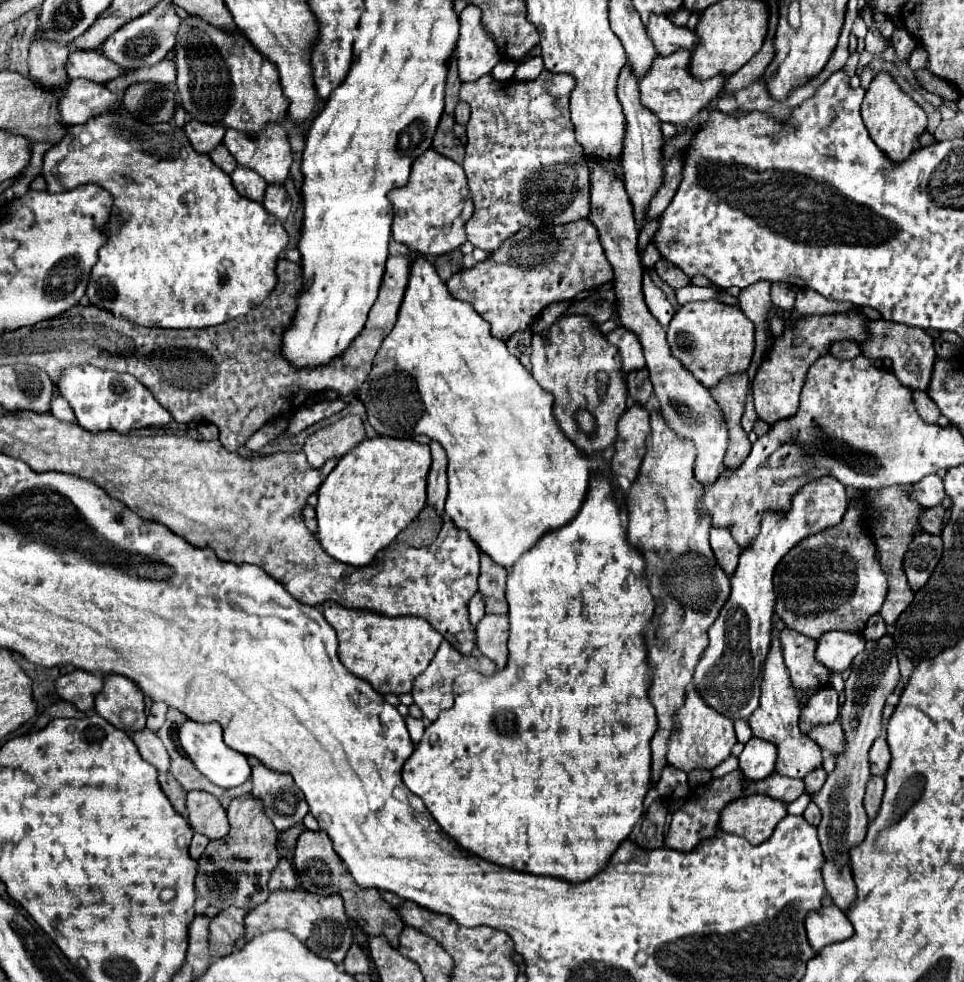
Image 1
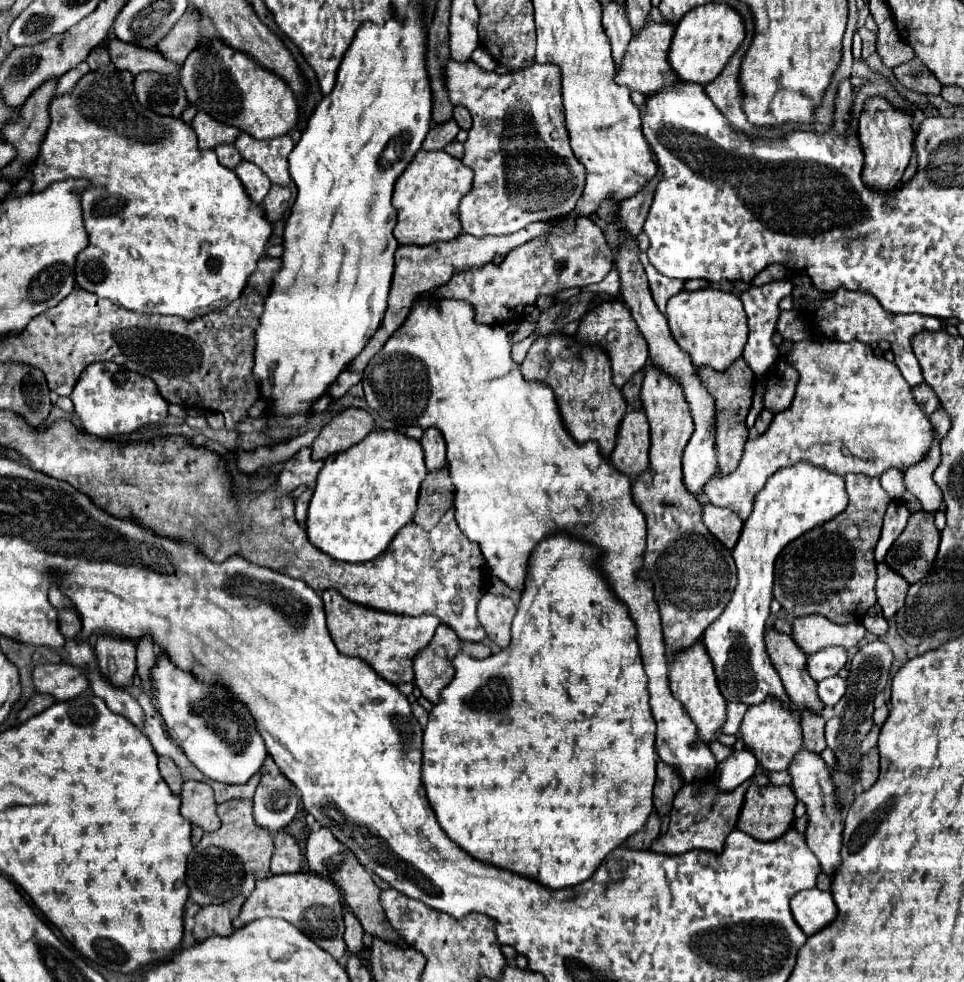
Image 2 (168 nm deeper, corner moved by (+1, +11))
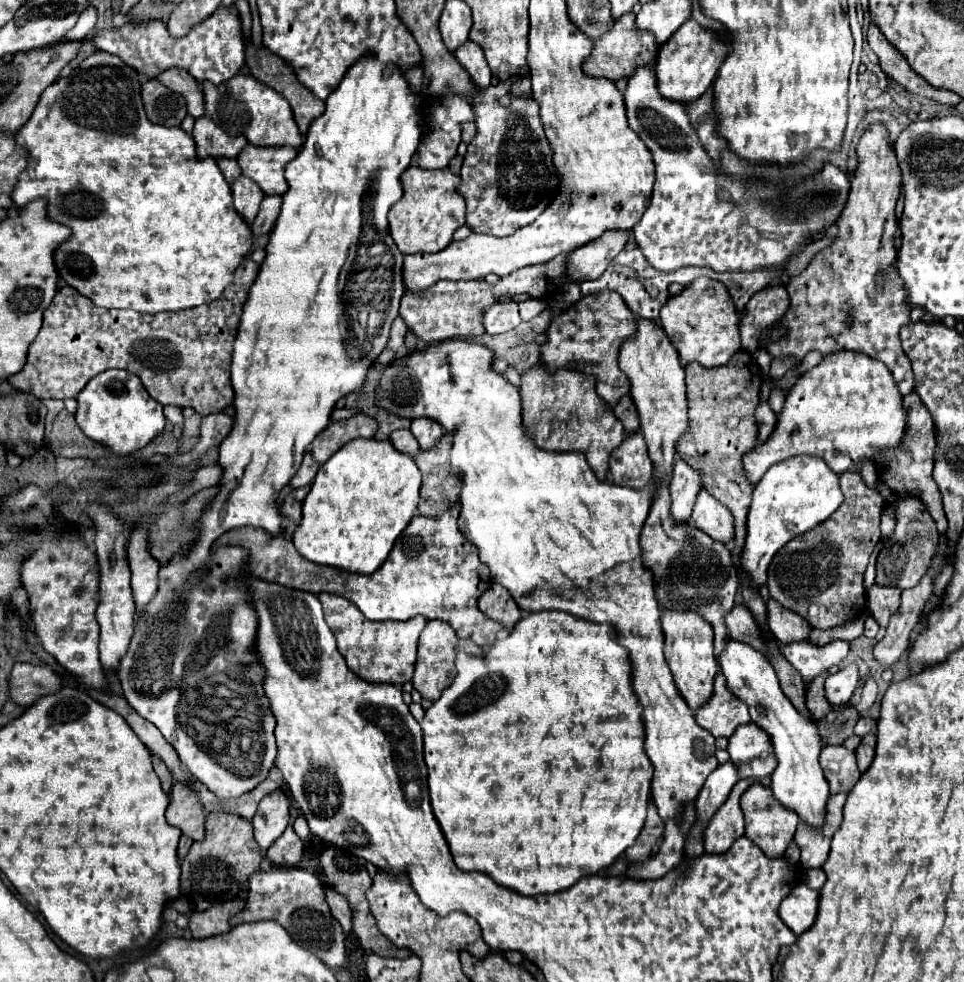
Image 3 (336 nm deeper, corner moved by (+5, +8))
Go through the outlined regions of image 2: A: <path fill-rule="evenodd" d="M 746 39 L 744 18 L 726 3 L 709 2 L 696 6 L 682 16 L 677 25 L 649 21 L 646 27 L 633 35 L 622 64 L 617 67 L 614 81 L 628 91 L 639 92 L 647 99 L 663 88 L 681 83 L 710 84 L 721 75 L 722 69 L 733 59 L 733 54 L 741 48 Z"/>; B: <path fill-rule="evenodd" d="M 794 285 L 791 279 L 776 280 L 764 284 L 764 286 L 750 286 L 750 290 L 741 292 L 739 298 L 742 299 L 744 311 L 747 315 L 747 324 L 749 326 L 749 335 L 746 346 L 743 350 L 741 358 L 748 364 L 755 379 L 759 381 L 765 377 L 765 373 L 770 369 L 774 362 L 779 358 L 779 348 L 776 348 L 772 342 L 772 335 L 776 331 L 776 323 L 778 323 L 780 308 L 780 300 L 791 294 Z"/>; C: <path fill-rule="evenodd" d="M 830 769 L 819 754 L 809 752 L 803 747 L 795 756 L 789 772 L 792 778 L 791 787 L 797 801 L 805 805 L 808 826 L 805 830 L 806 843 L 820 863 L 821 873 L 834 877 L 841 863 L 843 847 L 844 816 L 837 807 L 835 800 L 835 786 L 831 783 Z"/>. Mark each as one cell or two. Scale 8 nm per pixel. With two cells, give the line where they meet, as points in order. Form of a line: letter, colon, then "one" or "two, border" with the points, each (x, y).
A: two, border (676, 26), (667, 51), (667, 59), (670, 68), (680, 81)
B: one
C: one

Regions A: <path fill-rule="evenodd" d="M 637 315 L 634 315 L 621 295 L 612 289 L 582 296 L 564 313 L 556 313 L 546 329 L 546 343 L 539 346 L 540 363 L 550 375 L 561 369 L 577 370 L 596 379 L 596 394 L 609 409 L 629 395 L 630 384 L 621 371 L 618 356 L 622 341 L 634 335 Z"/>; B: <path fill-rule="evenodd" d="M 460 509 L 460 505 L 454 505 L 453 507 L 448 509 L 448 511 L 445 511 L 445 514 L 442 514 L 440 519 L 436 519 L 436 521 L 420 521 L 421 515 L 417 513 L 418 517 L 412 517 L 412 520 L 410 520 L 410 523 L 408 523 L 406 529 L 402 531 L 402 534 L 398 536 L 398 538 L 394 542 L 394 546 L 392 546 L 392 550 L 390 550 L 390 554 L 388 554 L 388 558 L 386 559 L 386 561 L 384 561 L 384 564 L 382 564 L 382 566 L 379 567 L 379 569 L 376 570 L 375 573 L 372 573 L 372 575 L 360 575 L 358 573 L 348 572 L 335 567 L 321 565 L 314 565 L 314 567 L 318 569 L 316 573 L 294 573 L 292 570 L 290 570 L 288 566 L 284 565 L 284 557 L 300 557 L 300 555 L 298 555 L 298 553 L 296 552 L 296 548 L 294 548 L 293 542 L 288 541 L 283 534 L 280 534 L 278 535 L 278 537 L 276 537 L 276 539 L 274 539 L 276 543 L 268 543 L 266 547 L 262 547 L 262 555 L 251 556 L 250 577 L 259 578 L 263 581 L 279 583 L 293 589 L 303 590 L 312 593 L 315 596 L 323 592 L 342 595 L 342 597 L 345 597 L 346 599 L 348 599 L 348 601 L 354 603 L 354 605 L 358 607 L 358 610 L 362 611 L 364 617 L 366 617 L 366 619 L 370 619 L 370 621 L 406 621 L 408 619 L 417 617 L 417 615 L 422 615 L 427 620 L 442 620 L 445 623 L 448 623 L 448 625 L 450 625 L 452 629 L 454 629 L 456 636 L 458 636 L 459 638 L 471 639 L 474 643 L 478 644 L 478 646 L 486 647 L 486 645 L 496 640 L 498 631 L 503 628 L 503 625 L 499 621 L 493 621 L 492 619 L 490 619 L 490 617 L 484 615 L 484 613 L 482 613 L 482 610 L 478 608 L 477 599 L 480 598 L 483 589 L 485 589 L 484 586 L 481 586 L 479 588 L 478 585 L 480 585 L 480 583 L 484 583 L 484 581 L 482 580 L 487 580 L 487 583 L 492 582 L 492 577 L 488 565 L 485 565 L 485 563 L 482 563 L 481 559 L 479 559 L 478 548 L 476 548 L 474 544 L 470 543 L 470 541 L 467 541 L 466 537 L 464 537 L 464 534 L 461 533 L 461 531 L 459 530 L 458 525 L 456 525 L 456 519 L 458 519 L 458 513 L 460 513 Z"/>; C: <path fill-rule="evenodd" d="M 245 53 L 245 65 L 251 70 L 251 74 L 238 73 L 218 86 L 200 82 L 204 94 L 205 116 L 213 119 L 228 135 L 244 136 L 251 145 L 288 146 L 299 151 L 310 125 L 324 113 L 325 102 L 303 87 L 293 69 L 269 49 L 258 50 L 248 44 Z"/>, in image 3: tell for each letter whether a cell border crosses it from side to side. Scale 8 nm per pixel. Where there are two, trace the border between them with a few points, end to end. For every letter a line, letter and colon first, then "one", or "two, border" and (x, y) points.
A: one
B: one
C: two, border (250, 74), (263, 84), (271, 86), (282, 96), (289, 105), (294, 122), (304, 136)

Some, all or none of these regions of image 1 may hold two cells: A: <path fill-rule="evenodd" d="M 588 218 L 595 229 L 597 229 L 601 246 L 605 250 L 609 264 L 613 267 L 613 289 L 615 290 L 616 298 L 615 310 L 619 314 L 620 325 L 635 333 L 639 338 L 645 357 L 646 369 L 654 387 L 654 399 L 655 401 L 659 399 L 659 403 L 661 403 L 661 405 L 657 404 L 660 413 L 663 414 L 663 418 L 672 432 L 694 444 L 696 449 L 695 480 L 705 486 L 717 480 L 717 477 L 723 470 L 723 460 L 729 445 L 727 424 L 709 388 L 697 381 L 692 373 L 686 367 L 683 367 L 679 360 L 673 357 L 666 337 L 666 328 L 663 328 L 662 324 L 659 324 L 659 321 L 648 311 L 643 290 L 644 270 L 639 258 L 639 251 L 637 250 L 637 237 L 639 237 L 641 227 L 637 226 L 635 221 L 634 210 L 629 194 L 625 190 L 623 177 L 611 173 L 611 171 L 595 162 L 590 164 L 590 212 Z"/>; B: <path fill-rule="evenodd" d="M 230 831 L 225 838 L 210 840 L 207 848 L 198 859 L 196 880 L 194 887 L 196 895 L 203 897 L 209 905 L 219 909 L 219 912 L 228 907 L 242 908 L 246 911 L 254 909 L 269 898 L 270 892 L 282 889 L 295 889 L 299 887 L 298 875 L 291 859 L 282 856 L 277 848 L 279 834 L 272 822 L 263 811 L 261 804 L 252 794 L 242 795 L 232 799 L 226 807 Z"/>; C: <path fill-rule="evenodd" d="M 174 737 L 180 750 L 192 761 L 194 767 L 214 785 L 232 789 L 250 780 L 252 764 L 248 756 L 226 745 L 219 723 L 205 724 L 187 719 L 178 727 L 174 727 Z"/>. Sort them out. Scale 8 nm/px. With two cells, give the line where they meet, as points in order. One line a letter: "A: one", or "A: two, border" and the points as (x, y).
A: one
B: two, border (281, 855), (269, 874), (267, 888), (270, 891)
C: one

